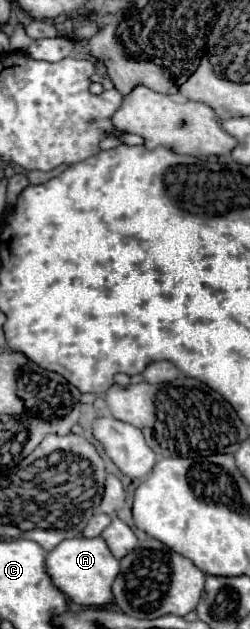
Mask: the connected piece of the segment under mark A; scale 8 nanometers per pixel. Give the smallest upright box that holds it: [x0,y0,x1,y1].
[45,537,117,607]

